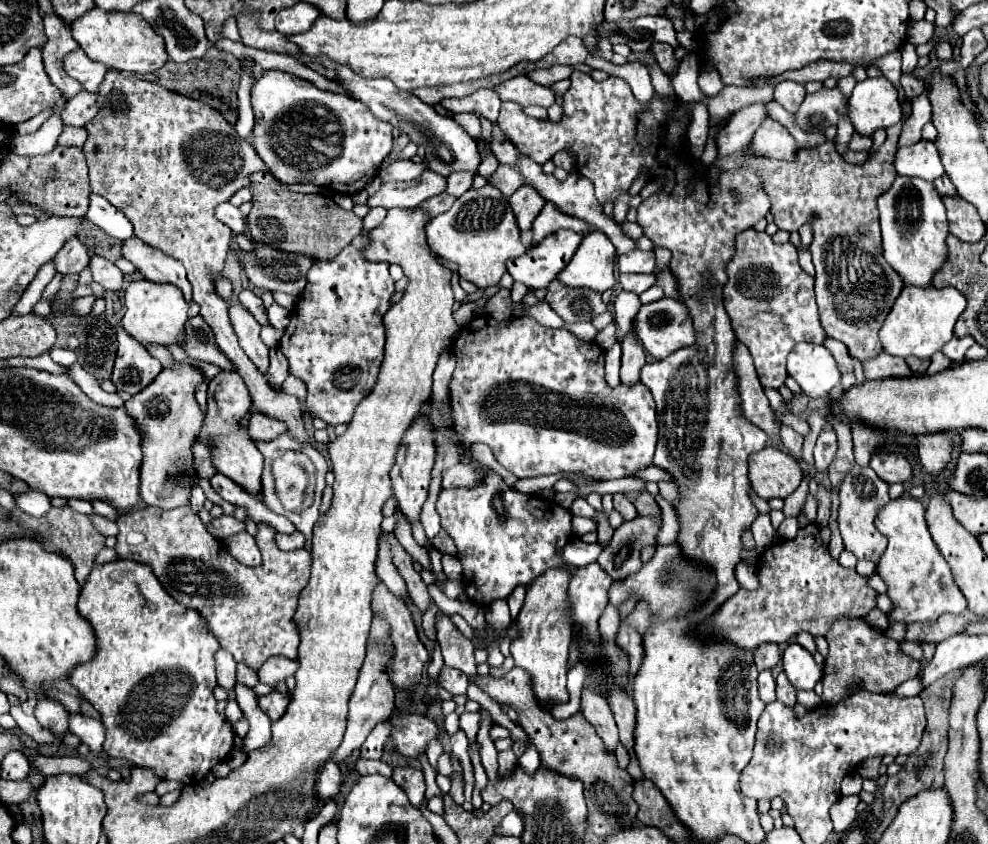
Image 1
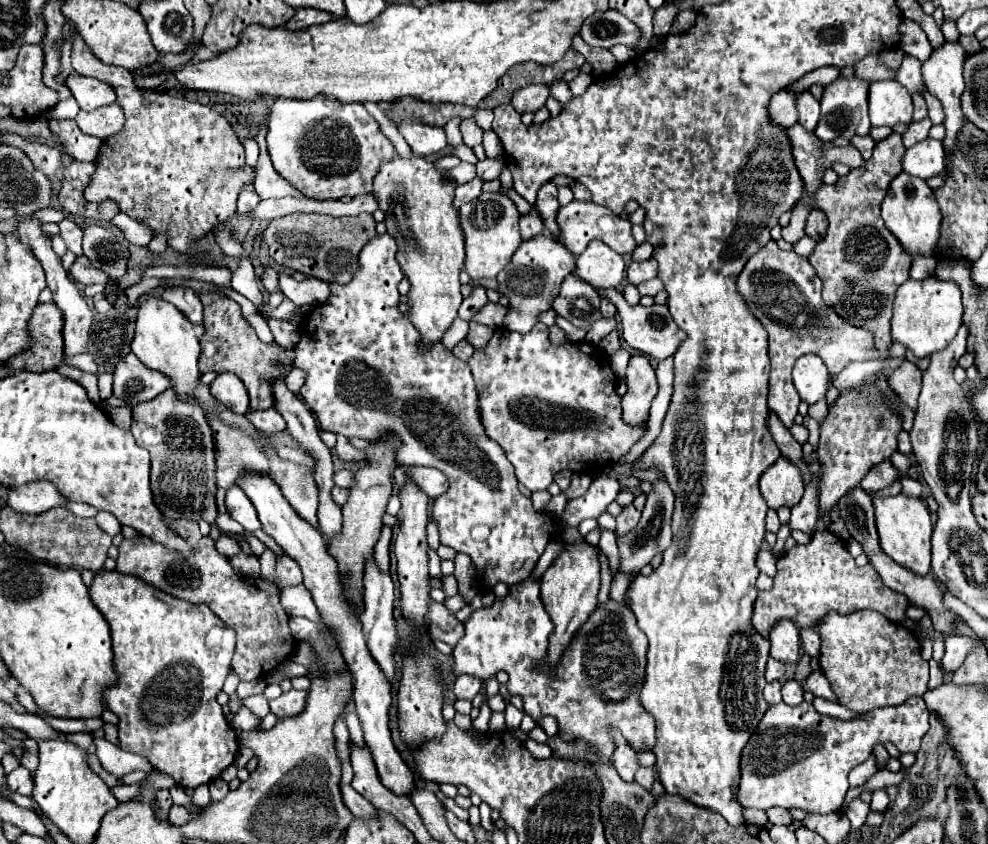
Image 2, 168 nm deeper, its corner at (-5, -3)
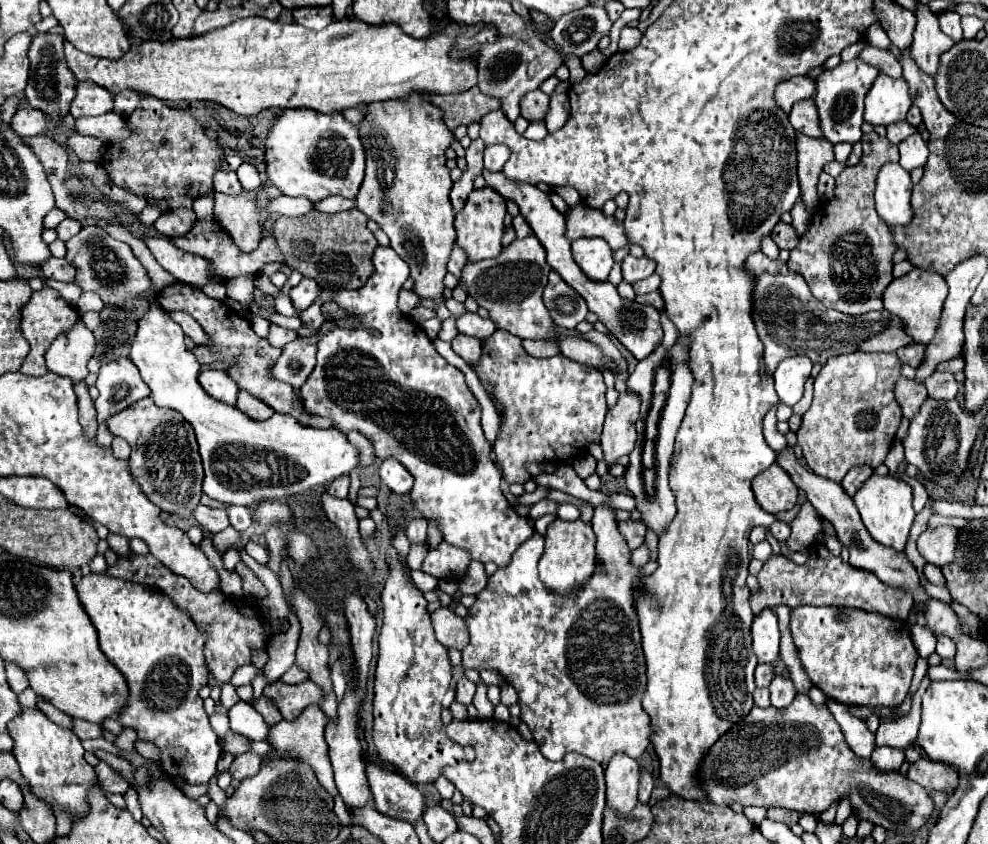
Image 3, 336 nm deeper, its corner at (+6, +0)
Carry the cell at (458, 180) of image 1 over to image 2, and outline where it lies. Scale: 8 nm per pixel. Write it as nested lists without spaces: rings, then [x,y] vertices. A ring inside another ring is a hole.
[[[485,158],[481,162],[477,162],[477,174],[483,178],[483,180],[495,180],[501,176],[503,168],[507,166],[505,158]]]

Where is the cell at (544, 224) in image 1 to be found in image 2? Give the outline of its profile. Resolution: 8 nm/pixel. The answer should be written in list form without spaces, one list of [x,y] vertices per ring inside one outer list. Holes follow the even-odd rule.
[[[573,200],[571,204],[563,206],[557,214],[557,222],[561,226],[561,242],[571,248],[571,252],[575,252],[577,256],[587,248],[587,244],[591,240],[601,240],[605,242],[609,248],[613,248],[615,252],[619,252],[621,256],[623,254],[631,254],[635,250],[635,240],[633,240],[633,234],[631,234],[631,224],[629,220],[613,214],[611,210],[607,208],[601,208],[601,206],[595,206],[593,202],[579,202],[579,200]],[[581,232],[587,234],[589,240],[581,240]]]

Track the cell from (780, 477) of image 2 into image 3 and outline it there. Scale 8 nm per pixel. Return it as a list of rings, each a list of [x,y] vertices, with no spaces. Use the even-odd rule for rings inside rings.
[[[776,463],[754,477],[752,491],[758,505],[768,513],[792,509],[798,501],[798,487]]]

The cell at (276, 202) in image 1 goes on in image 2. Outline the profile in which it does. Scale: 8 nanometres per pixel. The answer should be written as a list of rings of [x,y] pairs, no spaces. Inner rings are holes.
[[[291,214],[269,223],[263,240],[269,246],[271,258],[283,266],[293,268],[307,278],[319,278],[323,282],[347,284],[359,270],[359,252],[367,240],[375,236],[375,220],[371,214],[359,216],[321,216],[321,214]]]

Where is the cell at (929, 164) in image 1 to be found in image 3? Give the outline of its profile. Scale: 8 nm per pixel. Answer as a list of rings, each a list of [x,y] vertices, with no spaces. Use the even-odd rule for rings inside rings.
[[[914,133],[912,137],[904,139],[898,147],[900,147],[900,165],[906,171],[912,171],[916,167],[924,167],[930,151],[928,151],[926,141],[920,137],[920,133]]]

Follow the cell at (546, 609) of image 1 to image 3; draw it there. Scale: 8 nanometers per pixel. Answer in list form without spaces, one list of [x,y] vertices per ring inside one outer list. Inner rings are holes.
[[[556,519],[548,527],[544,539],[546,539],[546,547],[544,547],[544,553],[538,563],[540,581],[554,595],[560,595],[560,597],[574,595],[578,589],[582,589],[582,585],[592,577],[592,573],[596,569],[596,563],[594,563],[596,537],[594,537],[592,527],[586,525],[582,519],[578,519],[578,521]]]

